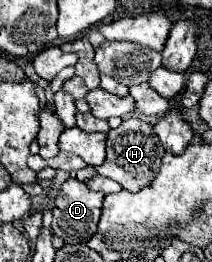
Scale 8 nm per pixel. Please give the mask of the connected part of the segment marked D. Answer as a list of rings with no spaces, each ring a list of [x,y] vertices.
[[[69,178],[55,200],[51,228],[55,236],[61,236],[69,244],[87,242],[95,230],[101,216],[103,194],[97,194]]]

